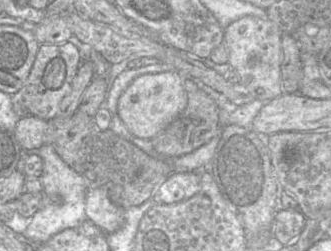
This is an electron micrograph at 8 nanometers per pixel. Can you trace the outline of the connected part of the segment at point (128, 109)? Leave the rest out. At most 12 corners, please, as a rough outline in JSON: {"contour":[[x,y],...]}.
{"contour":[[183,76],[135,78],[118,100],[132,135],[152,140],[186,106]]}

